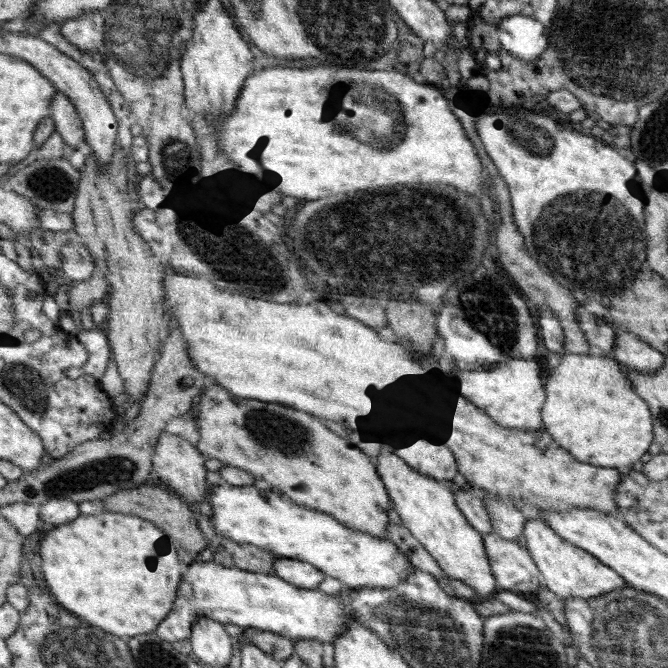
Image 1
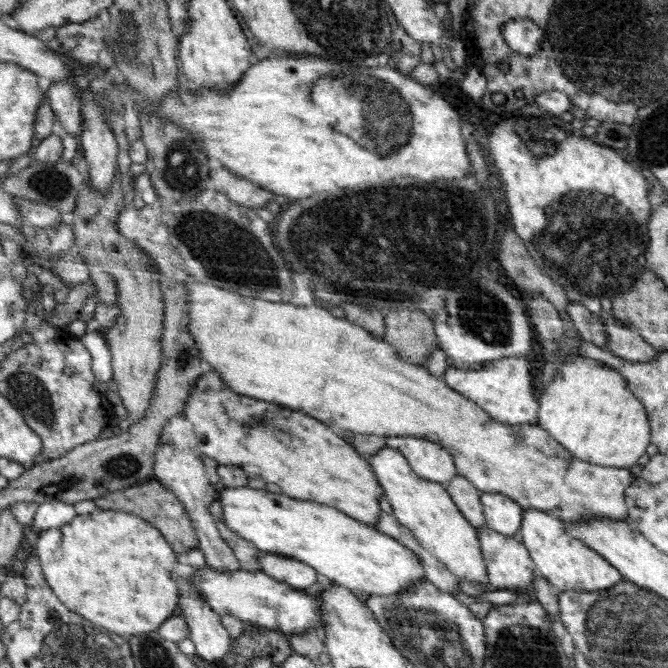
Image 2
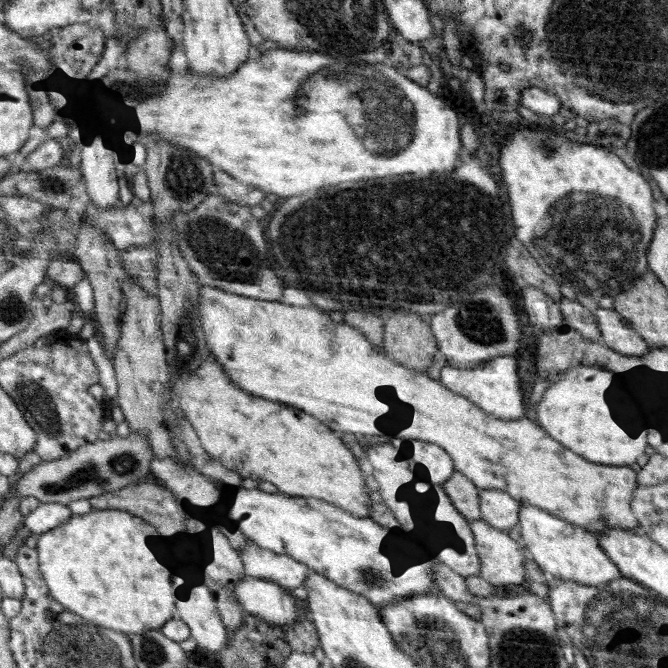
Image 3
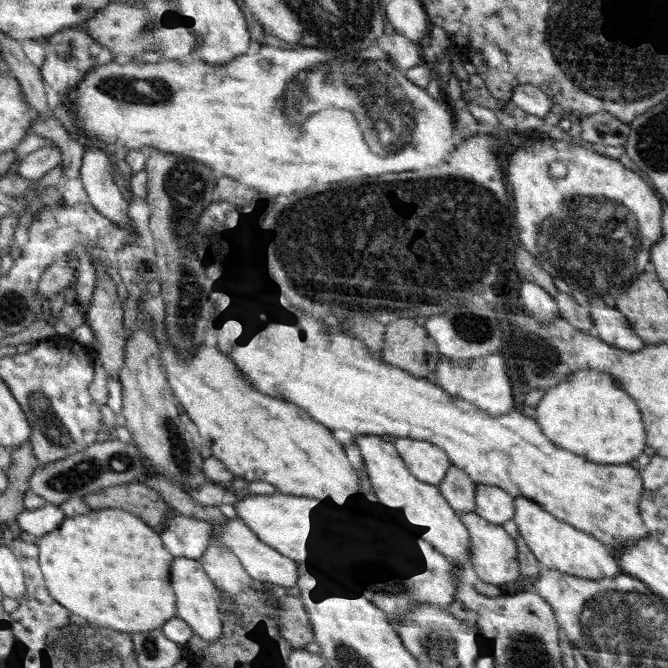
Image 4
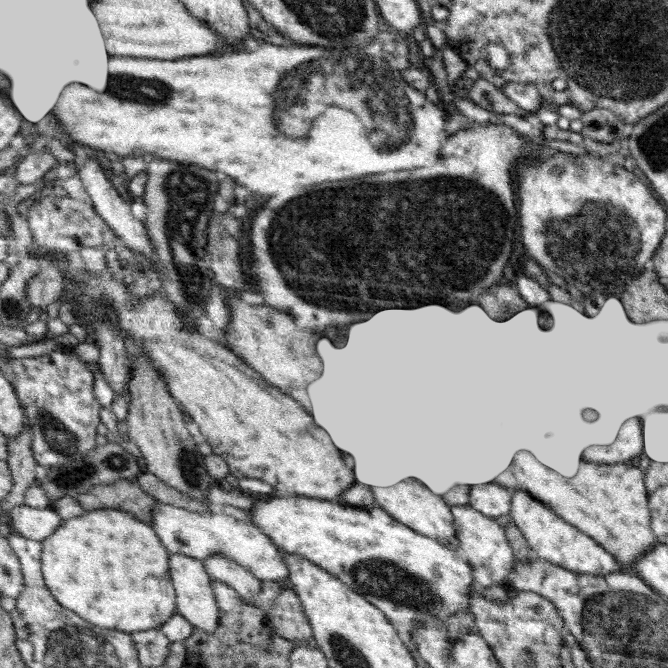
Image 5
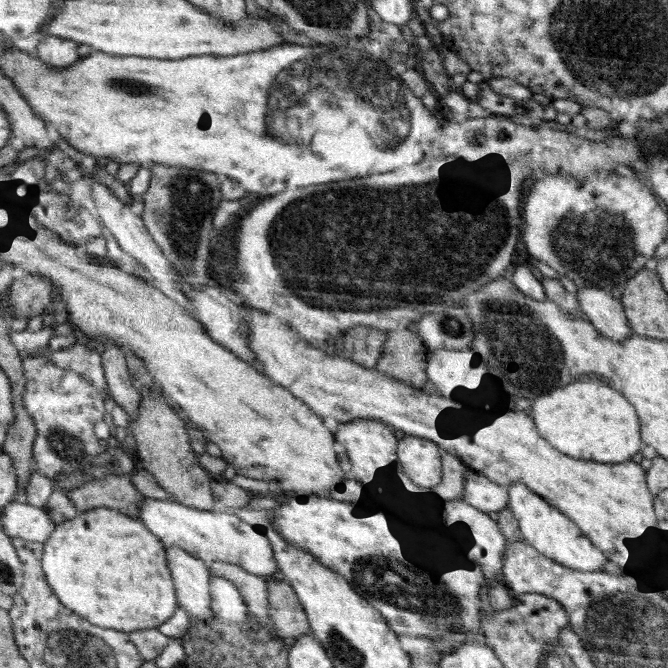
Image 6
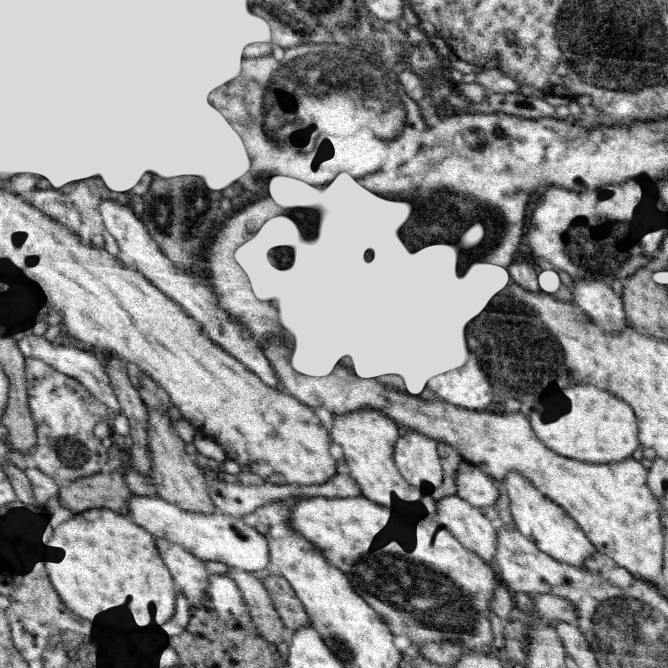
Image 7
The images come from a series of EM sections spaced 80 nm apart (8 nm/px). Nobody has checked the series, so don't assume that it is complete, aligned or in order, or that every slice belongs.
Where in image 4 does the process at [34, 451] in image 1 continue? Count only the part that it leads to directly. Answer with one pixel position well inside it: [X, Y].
[0, 415]

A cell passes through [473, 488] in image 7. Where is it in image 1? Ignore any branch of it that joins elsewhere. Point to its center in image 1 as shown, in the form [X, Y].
[508, 522]

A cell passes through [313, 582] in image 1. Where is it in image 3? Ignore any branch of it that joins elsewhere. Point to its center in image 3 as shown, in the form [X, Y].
[286, 571]

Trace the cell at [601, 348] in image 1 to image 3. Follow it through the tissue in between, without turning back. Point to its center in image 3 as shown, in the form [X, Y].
[584, 320]

